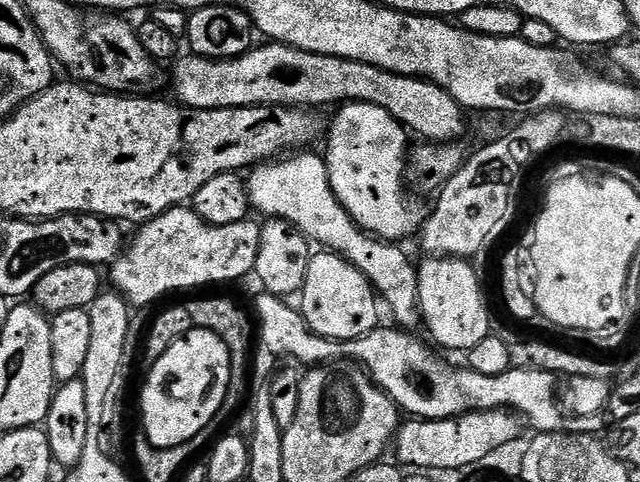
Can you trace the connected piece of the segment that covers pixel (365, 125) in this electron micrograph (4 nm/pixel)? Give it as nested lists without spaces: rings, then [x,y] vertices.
[[[367,102],[345,103],[338,112],[324,149],[326,171],[336,200],[340,200],[350,219],[360,229],[376,238],[397,243],[402,240],[398,238],[408,237],[413,230],[414,233],[421,231],[428,210],[422,207],[421,197],[406,194],[406,127],[384,112],[384,108],[376,108],[376,104]]]

